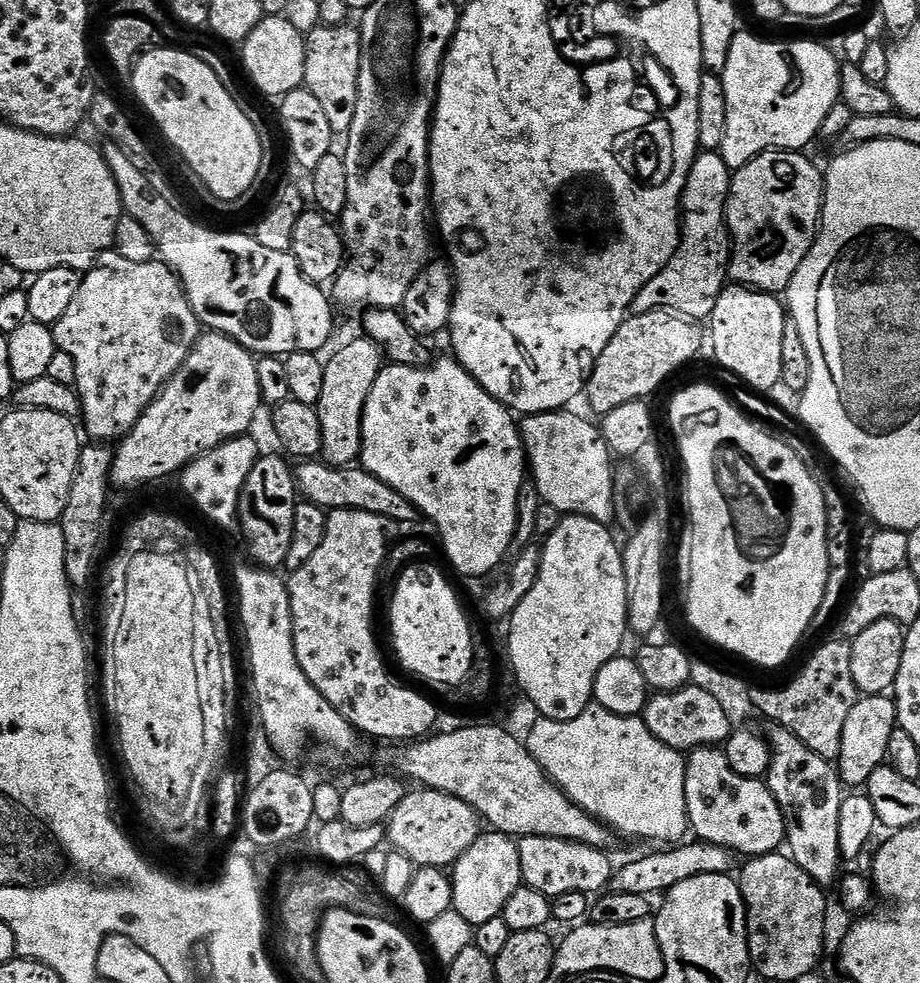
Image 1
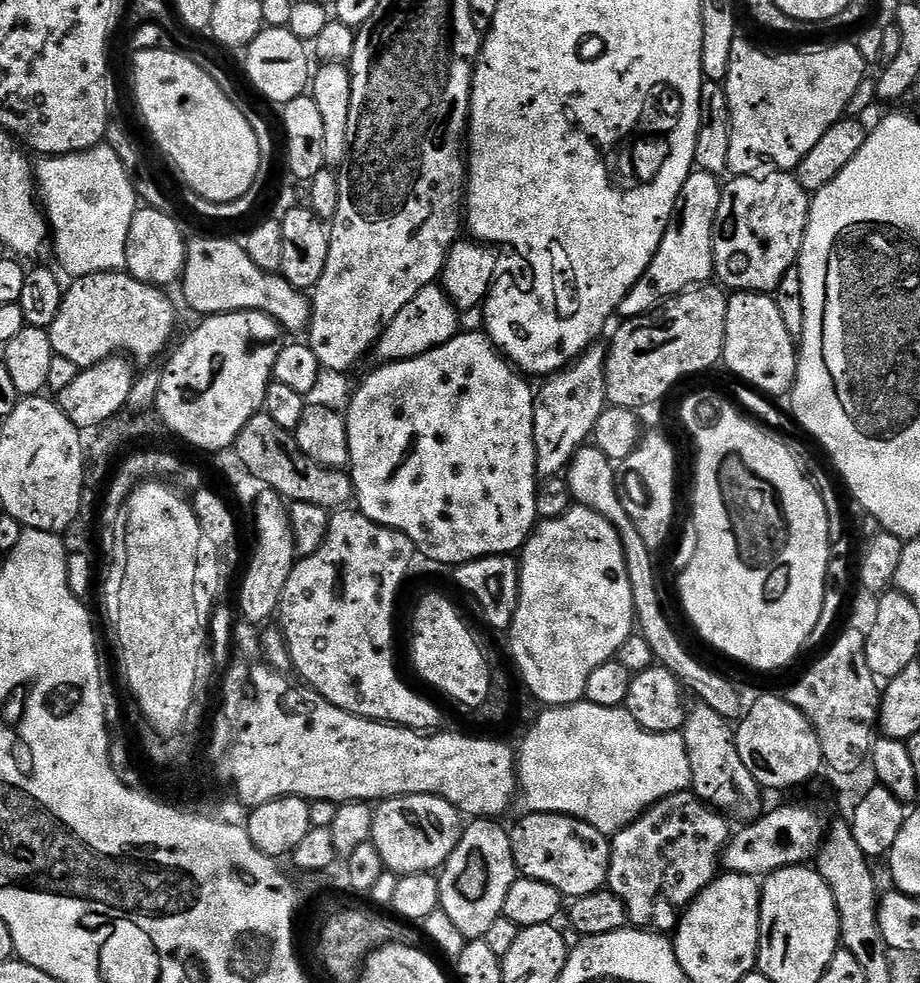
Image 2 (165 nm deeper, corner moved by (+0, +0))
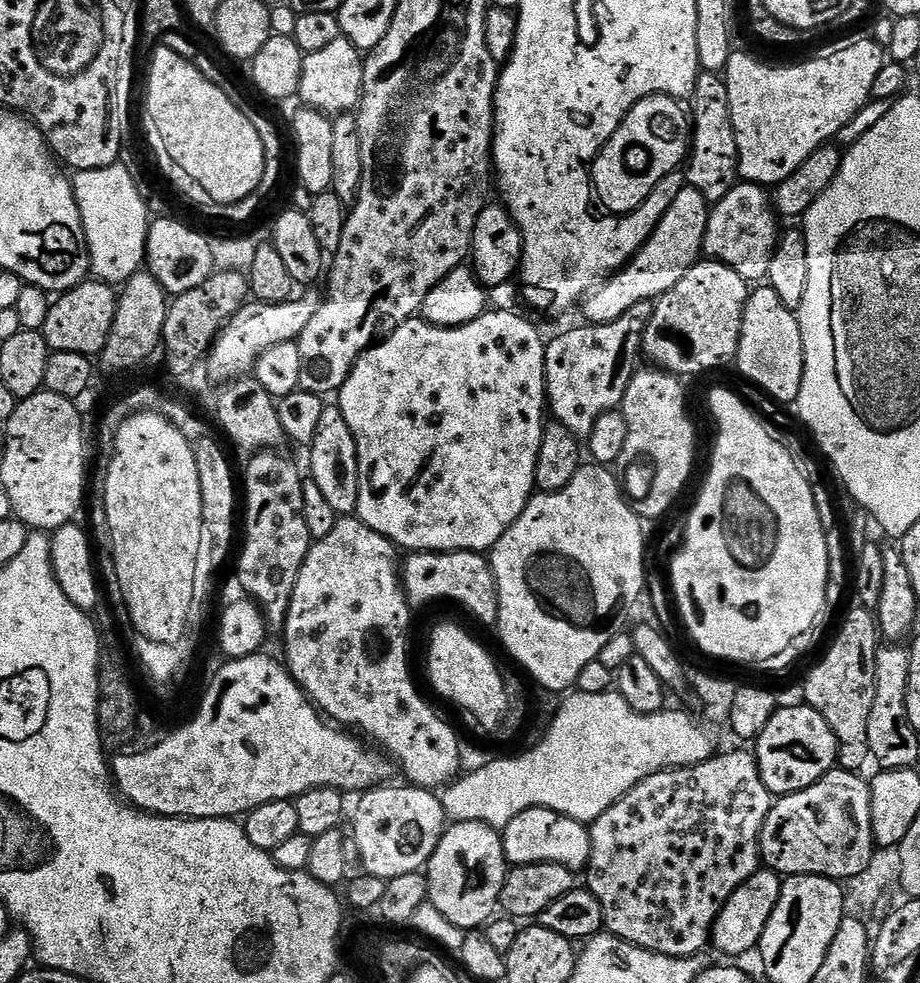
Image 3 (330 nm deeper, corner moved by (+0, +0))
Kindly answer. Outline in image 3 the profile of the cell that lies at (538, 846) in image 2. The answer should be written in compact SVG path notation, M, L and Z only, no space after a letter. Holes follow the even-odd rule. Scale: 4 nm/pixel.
M549 808L522 810L518 818L510 818L510 822L502 829L504 857L512 866L554 862L558 866L566 866L566 870L580 874L587 869L590 862L588 830L589 825Z

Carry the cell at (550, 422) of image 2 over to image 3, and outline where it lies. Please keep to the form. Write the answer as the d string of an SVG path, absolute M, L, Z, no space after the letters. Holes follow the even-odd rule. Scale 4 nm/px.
M629 314L605 324L585 323L584 328L572 328L547 341L544 349L544 395L547 411L555 423L566 426L574 437L587 438L590 430L594 430L594 422L598 422L602 414L615 412L623 405L628 383L638 368L636 356L638 360L642 352L644 326L643 319Z

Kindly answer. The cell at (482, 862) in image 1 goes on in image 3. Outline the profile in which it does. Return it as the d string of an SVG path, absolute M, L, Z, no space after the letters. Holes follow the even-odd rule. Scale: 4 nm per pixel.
M462 822L445 827L444 836L438 842L434 854L426 865L428 900L454 926L462 930L480 930L497 915L500 908L502 886L510 871L508 859L504 857L504 841L501 833L482 822Z

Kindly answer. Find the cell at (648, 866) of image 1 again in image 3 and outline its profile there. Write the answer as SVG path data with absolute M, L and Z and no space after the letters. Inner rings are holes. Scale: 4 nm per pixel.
M835 767L814 786L775 801L762 826L760 859L781 877L825 876L851 882L866 870L877 847L872 833L872 789L867 779Z

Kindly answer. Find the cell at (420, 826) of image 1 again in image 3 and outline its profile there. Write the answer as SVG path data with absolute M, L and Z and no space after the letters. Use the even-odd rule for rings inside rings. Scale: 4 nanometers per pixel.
M377 786L357 799L360 801L356 804L356 817L352 820L352 830L350 830L358 842L358 852L361 855L359 867L367 875L377 876L385 882L398 878L399 875L420 872L434 854L446 827L444 807L435 791L415 786L388 787Z

